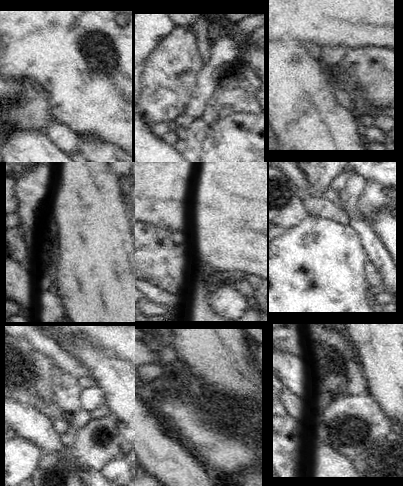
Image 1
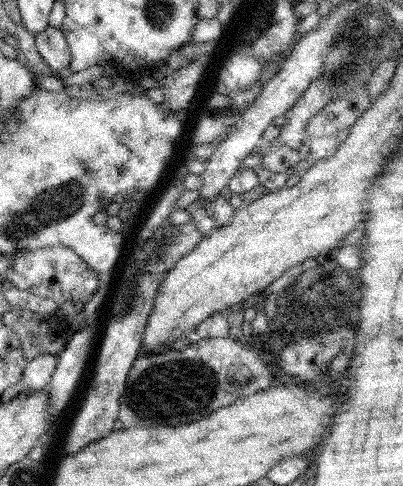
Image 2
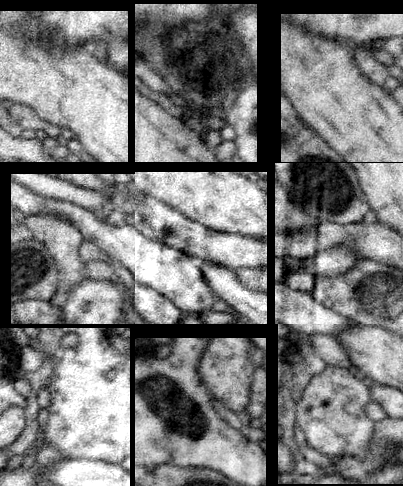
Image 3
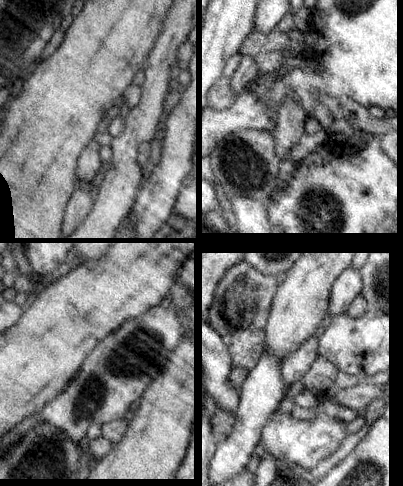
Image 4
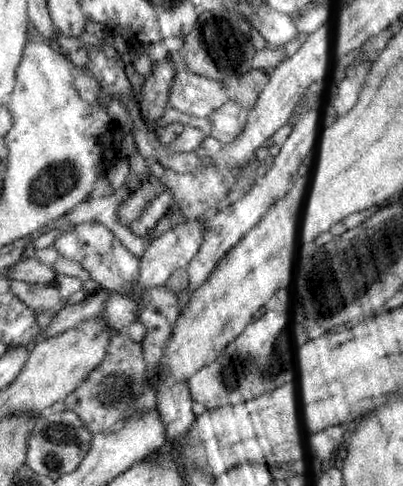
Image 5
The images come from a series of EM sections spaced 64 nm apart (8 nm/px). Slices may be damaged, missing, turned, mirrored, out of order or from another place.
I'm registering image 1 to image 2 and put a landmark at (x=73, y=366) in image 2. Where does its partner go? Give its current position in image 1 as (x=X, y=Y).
(x=287, y=368)

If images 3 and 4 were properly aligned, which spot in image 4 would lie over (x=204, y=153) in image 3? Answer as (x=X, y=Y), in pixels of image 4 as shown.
(x=116, y=455)

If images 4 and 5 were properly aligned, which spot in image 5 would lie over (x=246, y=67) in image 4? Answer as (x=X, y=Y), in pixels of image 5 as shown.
(x=191, y=140)

